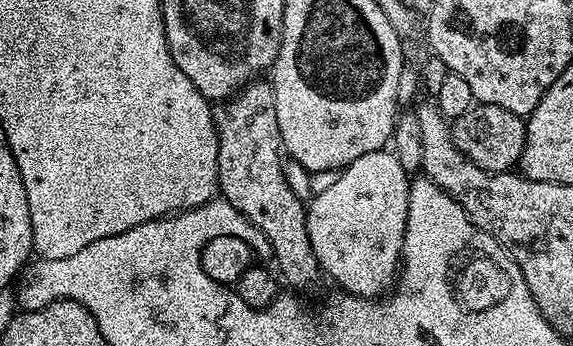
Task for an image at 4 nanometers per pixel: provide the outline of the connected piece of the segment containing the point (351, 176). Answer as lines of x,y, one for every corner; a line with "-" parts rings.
386,148
369,151
369,155
361,155
361,159
353,159
353,163
349,163
336,177
339,178
329,182
307,205
307,231
309,243
313,243
313,255
317,255
320,270
326,276
328,273
340,285
336,286
342,292
378,299
396,284
401,268
412,178
405,167
401,167
401,159

